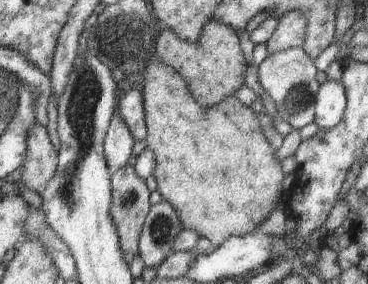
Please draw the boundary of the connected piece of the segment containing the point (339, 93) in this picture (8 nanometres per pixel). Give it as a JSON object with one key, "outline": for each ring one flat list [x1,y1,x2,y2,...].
{"outline":[[325,81,320,84,315,97,314,122,320,129,333,129,343,119,346,103,346,93,341,81]]}

